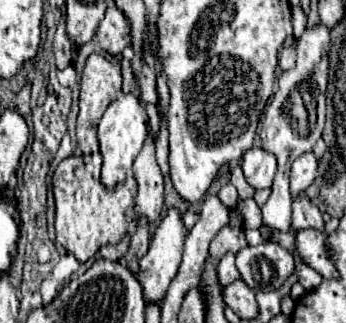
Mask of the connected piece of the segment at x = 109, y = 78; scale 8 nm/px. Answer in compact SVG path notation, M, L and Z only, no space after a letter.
M92 54L84 66L82 72L82 82L80 82L80 114L78 114L78 124L76 124L76 138L78 138L78 148L82 154L94 154L98 152L98 138L96 138L96 126L112 102L120 94L122 88L122 74L120 66L108 62L102 54Z

